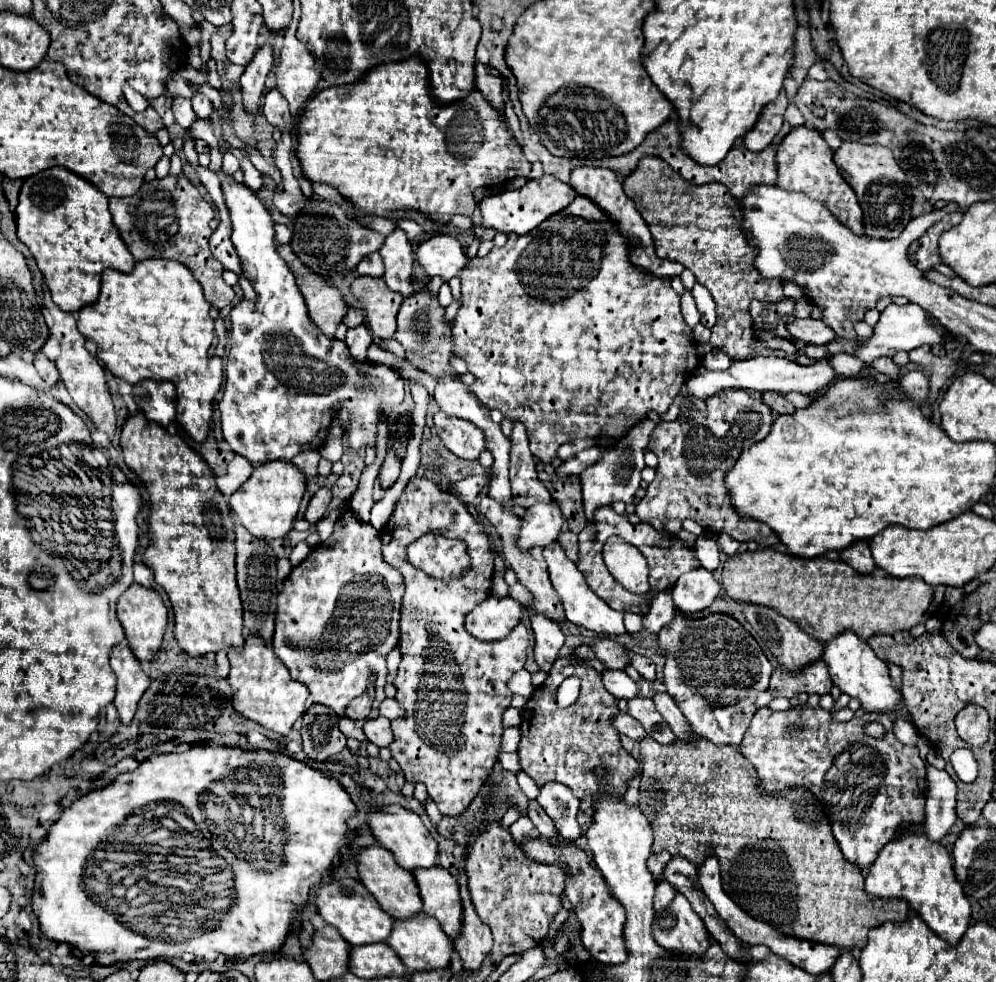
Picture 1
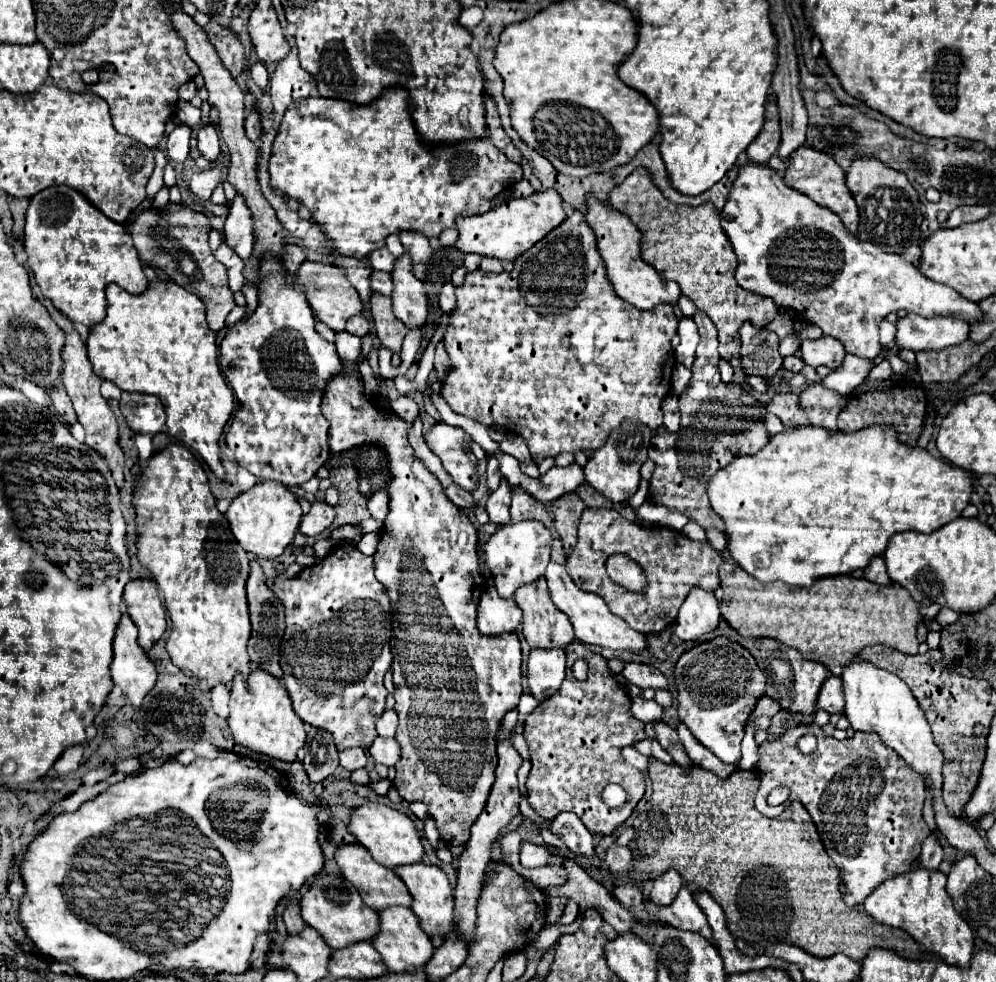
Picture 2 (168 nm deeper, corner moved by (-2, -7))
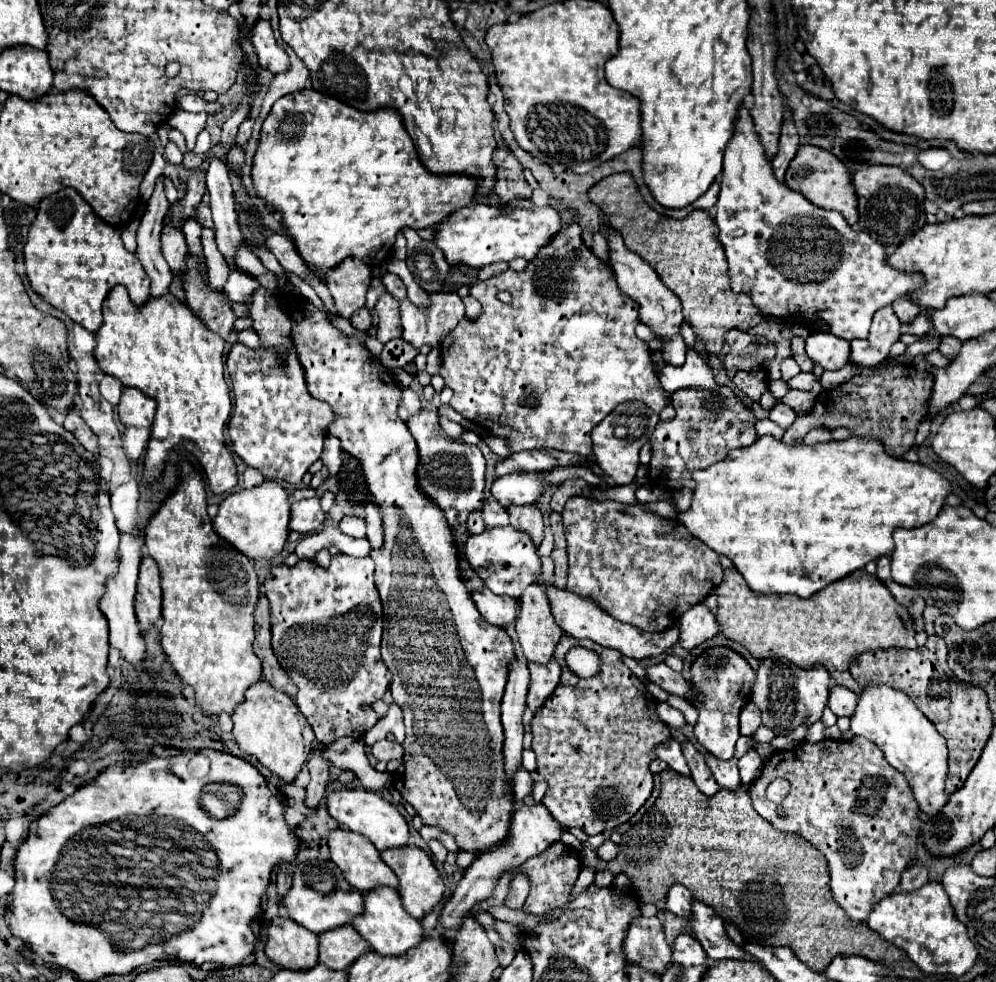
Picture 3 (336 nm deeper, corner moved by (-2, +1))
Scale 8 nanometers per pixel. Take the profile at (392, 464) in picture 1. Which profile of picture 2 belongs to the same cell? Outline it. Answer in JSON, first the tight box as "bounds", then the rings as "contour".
{"bounds":[368,489,388,525],"contour":[[[384,489],[384,491],[376,491],[376,493],[370,497],[370,501],[368,501],[368,511],[370,511],[372,519],[376,519],[378,525],[382,525],[386,513],[388,513],[388,505],[386,505],[386,503],[388,503],[388,497],[386,497],[386,495],[388,495],[386,489]]]}

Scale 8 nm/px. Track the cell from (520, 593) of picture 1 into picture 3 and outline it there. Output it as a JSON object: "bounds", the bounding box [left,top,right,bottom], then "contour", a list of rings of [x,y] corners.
{"bounds":[464,525,540,597],"contour":[[[512,525],[506,527],[492,527],[492,529],[484,529],[480,535],[472,535],[466,541],[466,549],[464,549],[466,559],[470,561],[470,565],[474,567],[474,571],[484,579],[486,587],[490,591],[494,591],[496,595],[510,595],[510,597],[518,597],[520,593],[534,583],[536,579],[540,579],[540,557],[538,557],[538,549],[532,541],[532,537],[526,531],[518,531]]]}

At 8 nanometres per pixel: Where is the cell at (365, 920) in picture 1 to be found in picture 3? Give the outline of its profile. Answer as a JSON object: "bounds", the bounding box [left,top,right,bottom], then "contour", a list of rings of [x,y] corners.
{"bounds":[282,859,364,935],"contour":[[[330,859],[328,861],[306,861],[306,863],[294,861],[292,865],[296,865],[292,873],[294,883],[292,883],[292,889],[286,893],[286,897],[282,899],[284,905],[288,907],[290,919],[304,925],[312,933],[320,935],[330,929],[342,927],[346,923],[352,923],[356,915],[364,913],[362,893],[344,879],[340,869]]]}

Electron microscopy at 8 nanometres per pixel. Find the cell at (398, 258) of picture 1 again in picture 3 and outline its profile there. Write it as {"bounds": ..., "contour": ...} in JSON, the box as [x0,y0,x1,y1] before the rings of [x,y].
{"bounds":[400,292,464,347],"contour":[[[457,292],[428,293],[428,299],[430,303],[426,307],[414,305],[408,297],[400,301],[402,337],[414,347],[438,347],[464,317],[464,305]]]}

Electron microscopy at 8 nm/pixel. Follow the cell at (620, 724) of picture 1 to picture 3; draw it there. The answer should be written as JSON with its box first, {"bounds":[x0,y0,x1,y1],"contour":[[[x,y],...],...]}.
{"bounds":[654,739,690,775],"contour":[[[670,739],[670,741],[666,741],[666,743],[660,743],[660,745],[656,745],[654,753],[656,753],[662,761],[666,761],[674,771],[678,771],[678,773],[682,773],[682,775],[690,775],[690,769],[688,769],[688,765],[686,765],[686,759],[684,759],[684,755],[682,755],[682,751],[680,751],[680,743],[678,743],[678,741]]]}

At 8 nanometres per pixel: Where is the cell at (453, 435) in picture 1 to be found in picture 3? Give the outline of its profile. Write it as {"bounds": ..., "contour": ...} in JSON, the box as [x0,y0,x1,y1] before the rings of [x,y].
{"bounds":[408,411,484,527],"contour":[[[420,411],[418,415],[408,419],[408,429],[418,443],[420,453],[420,469],[418,481],[424,493],[432,497],[440,509],[444,509],[450,527],[458,527],[466,523],[468,513],[474,509],[482,509],[484,503],[484,455],[476,445],[450,439],[442,427],[436,411]]]}

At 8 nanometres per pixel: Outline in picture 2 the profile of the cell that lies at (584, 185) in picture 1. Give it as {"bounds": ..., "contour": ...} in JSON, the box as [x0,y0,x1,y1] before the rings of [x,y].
{"bounds":[586,199,680,311],"contour":[[[596,199],[588,201],[588,215],[586,215],[588,225],[592,227],[596,235],[596,243],[600,249],[600,255],[606,265],[608,279],[614,285],[614,291],[620,293],[624,301],[634,305],[640,311],[654,309],[660,303],[676,305],[680,299],[680,287],[672,281],[664,281],[656,269],[652,269],[648,263],[642,261],[640,257],[640,231],[636,231],[636,225],[624,215],[608,207],[606,203],[600,203]]]}

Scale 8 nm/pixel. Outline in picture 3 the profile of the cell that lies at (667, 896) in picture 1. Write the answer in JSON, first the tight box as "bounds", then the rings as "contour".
{"bounds":[686,901,748,961],"contour":[[[692,901],[690,917],[686,919],[694,937],[704,945],[710,961],[724,961],[724,959],[748,959],[742,947],[734,945],[724,931],[724,921],[714,913],[712,907],[704,905],[702,901]]]}

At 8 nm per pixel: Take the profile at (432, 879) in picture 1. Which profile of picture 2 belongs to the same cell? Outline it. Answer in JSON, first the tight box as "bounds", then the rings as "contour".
{"bounds":[396,863,454,935],"contour":[[[416,863],[416,865],[398,865],[396,875],[406,883],[410,895],[412,895],[412,911],[420,921],[420,927],[428,935],[444,935],[450,931],[452,921],[454,921],[454,901],[452,901],[452,887],[448,883],[446,873],[428,863]]]}

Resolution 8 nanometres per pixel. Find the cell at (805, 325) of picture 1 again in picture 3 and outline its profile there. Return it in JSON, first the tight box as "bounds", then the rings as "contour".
{"bounds":[806,333,850,369],"contour":[[[812,333],[806,339],[806,355],[824,369],[840,369],[850,359],[850,343],[832,333]]]}

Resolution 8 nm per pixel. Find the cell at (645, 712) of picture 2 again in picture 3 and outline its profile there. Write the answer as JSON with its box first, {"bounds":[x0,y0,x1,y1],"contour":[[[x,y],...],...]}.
{"bounds":[656,701,686,727],"contour":[[[656,701],[656,713],[658,713],[658,717],[668,725],[668,727],[680,727],[680,725],[684,725],[686,723],[686,719],[684,719],[684,715],[682,715],[682,711],[678,711],[678,709],[674,709],[674,707],[670,707],[668,703],[664,703],[664,701]]]}

